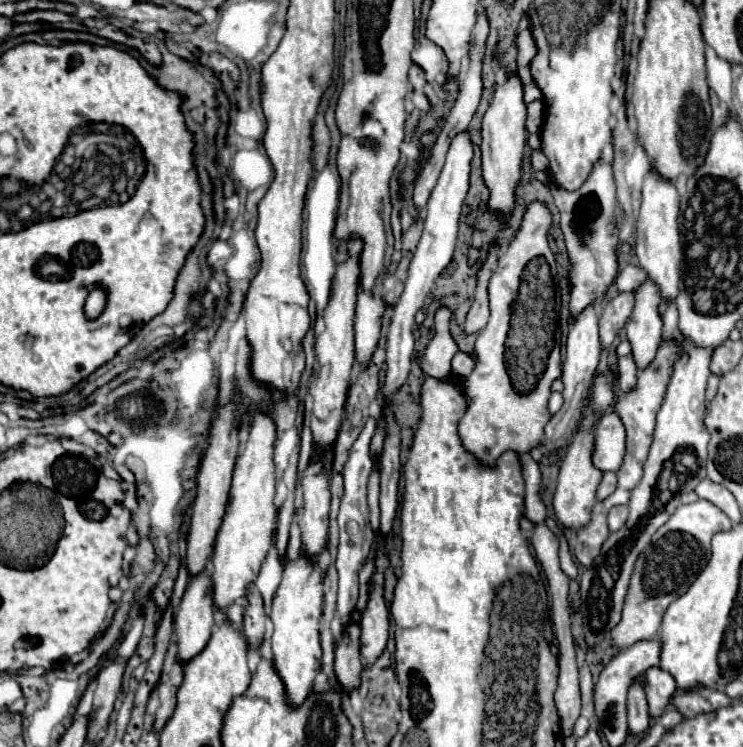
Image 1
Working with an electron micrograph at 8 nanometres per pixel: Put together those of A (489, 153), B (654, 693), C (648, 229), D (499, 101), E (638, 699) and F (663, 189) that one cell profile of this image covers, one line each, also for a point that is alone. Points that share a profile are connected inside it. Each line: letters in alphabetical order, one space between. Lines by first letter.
A D
B
C F
E

